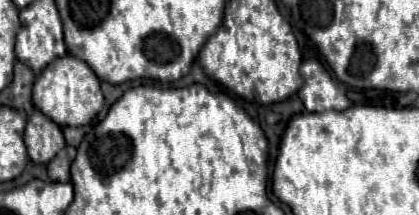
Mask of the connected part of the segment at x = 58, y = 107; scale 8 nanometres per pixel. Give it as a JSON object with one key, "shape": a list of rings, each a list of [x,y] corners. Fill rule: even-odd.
{"shape":[[[66,55],[54,59],[38,77],[32,91],[32,101],[48,119],[60,127],[82,127],[88,125],[104,105],[104,95],[100,91],[100,81],[96,73],[80,59]]]}

